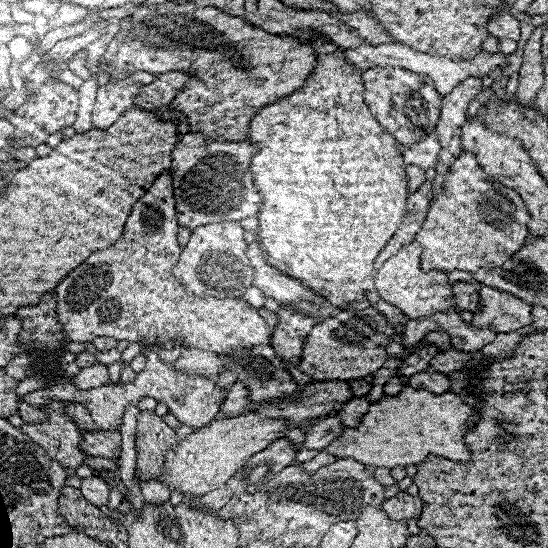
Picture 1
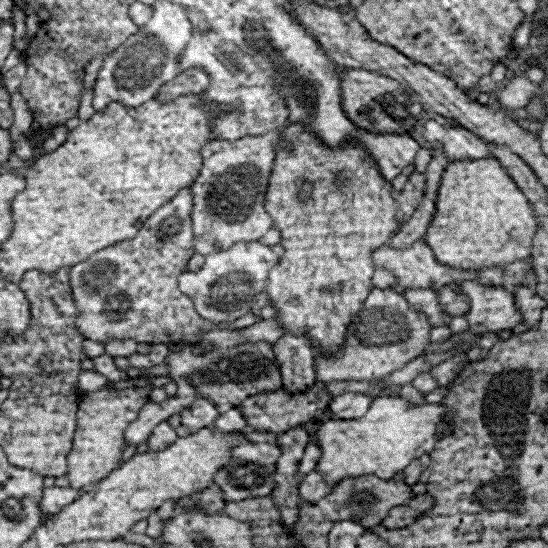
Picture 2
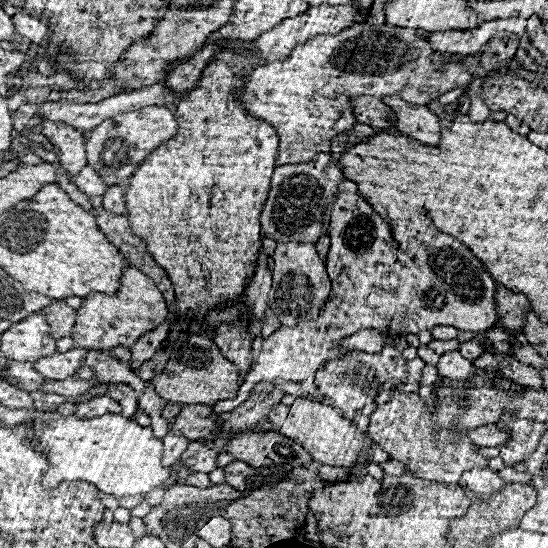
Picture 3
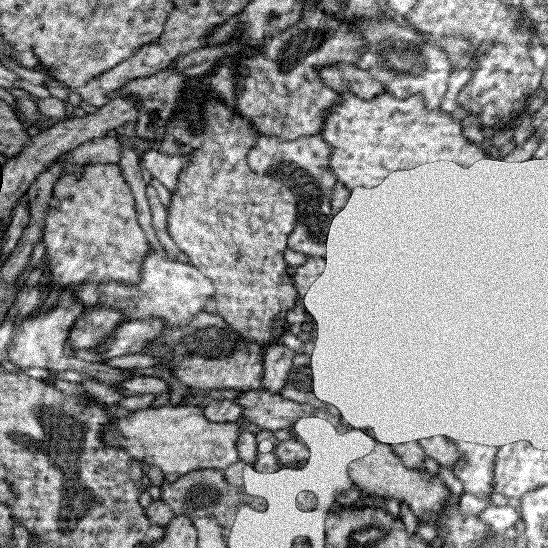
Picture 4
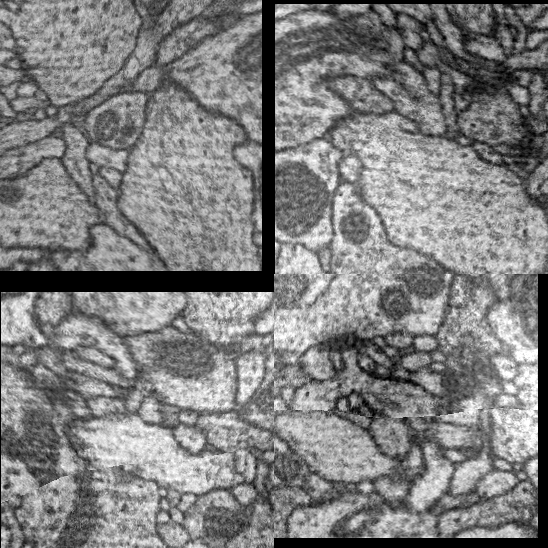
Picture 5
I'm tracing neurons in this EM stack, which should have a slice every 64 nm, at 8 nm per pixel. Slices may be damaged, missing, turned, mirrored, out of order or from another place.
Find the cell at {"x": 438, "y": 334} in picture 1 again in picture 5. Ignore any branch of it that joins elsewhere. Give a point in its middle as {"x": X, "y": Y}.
{"x": 91, "y": 354}

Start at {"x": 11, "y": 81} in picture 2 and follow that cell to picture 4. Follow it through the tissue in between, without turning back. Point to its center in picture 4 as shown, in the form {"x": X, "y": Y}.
{"x": 539, "y": 52}

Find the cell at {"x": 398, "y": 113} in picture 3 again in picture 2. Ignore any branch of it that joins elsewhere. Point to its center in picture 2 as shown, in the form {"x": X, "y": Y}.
{"x": 133, "y": 73}

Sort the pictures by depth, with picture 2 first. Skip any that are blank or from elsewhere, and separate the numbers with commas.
2, 4, 5, 1, 3

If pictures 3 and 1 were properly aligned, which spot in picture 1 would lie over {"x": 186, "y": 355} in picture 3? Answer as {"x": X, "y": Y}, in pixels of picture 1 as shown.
{"x": 355, "y": 330}

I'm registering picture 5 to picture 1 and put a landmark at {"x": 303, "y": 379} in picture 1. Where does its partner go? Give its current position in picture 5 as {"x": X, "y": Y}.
{"x": 232, "y": 411}

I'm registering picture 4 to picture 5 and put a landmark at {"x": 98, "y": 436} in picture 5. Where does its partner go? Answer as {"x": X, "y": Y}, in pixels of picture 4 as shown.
{"x": 120, "y": 429}

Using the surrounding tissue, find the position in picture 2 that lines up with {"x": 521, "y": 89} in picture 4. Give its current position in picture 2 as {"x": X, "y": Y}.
{"x": 27, "y": 103}

